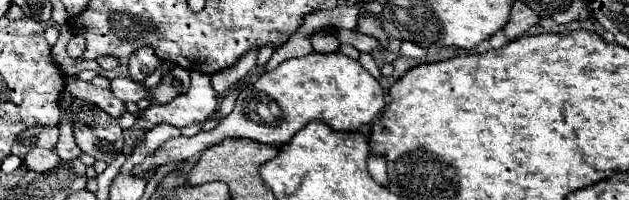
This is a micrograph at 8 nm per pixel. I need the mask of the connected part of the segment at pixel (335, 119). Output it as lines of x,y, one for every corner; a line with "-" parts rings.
339,52
335,54
307,54
303,58
291,58
279,64
273,72
263,74
253,90
243,90
237,96
233,112
223,118
215,130
199,132
197,136
173,138
147,156
141,166
133,168
133,176
147,176
151,170
163,164
173,164
189,158
199,158
199,154
219,144
225,138
249,138
263,144
281,146
289,142
297,130
313,120
327,124
337,132
357,132
361,126
371,124
385,110
385,92
379,82
357,62

